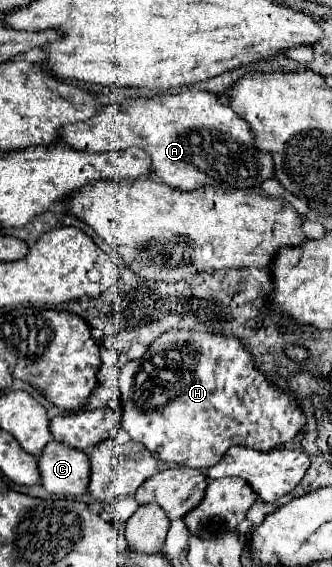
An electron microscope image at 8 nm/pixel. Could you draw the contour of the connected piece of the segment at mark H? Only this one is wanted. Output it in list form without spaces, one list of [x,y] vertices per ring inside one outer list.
[[[169,331],[163,333],[155,343],[151,343],[149,351],[135,361],[129,361],[119,375],[119,391],[121,391],[121,425],[123,429],[131,435],[133,441],[143,443],[157,459],[167,461],[167,463],[177,463],[177,465],[187,465],[193,469],[207,469],[211,465],[215,465],[225,451],[231,445],[245,445],[251,449],[259,449],[259,451],[269,451],[275,449],[277,445],[293,439],[305,425],[305,417],[301,413],[301,409],[297,407],[297,403],[293,401],[291,395],[279,391],[279,387],[275,383],[271,383],[263,373],[259,373],[249,357],[249,353],[243,349],[243,345],[239,343],[239,339],[235,337],[223,337],[223,335],[211,335],[211,333],[197,333],[197,331]]]

